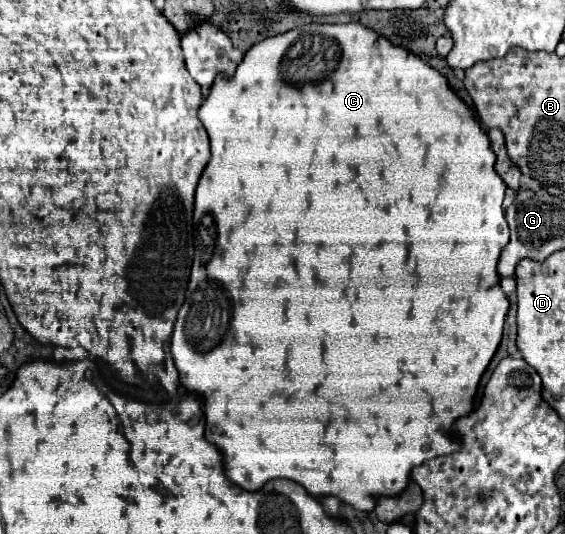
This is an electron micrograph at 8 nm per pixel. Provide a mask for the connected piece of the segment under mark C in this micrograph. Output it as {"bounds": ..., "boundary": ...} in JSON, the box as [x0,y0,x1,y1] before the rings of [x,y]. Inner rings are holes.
{"bounds":[172,23,510,511],"boundary":[[[310,23],[310,25],[290,29],[282,35],[274,35],[274,37],[268,37],[268,39],[252,45],[246,51],[240,65],[236,67],[234,75],[230,75],[230,77],[218,75],[216,77],[216,81],[210,89],[210,95],[200,105],[200,121],[206,127],[206,133],[210,137],[212,157],[210,157],[210,161],[208,161],[208,165],[206,165],[206,169],[198,181],[198,187],[196,187],[196,203],[194,203],[194,249],[196,249],[196,253],[194,253],[192,275],[190,275],[190,283],[188,283],[188,291],[186,291],[186,301],[178,311],[178,319],[174,323],[174,333],[172,333],[172,357],[174,357],[176,369],[180,373],[180,383],[188,391],[196,391],[204,397],[204,403],[206,403],[206,409],[204,409],[206,431],[204,431],[204,435],[222,453],[224,471],[226,471],[226,477],[230,481],[234,481],[236,485],[240,485],[248,491],[256,491],[256,489],[260,489],[260,485],[264,485],[270,479],[286,477],[286,479],[300,483],[310,495],[316,495],[316,497],[318,495],[334,495],[340,501],[350,503],[358,511],[372,511],[376,495],[396,495],[404,489],[404,485],[408,483],[408,475],[410,475],[412,467],[422,465],[424,461],[428,461],[432,457],[450,455],[460,447],[460,443],[456,439],[450,439],[452,437],[450,435],[452,423],[458,417],[468,415],[472,411],[472,399],[476,395],[480,377],[486,371],[486,367],[488,367],[490,359],[494,357],[494,353],[500,345],[500,339],[502,339],[502,327],[504,327],[504,319],[506,319],[510,303],[508,303],[502,287],[498,287],[498,289],[492,289],[492,287],[500,285],[496,265],[498,265],[500,251],[508,243],[508,223],[506,223],[504,209],[502,209],[502,201],[504,201],[507,186],[504,179],[494,169],[496,155],[490,147],[490,137],[482,129],[474,107],[464,103],[452,91],[452,87],[440,75],[438,69],[428,65],[424,59],[420,59],[420,55],[410,53],[408,49],[402,49],[400,45],[390,43],[386,37],[380,37],[376,31],[366,29],[364,25],[358,25],[358,23],[348,23],[348,25]]]}

